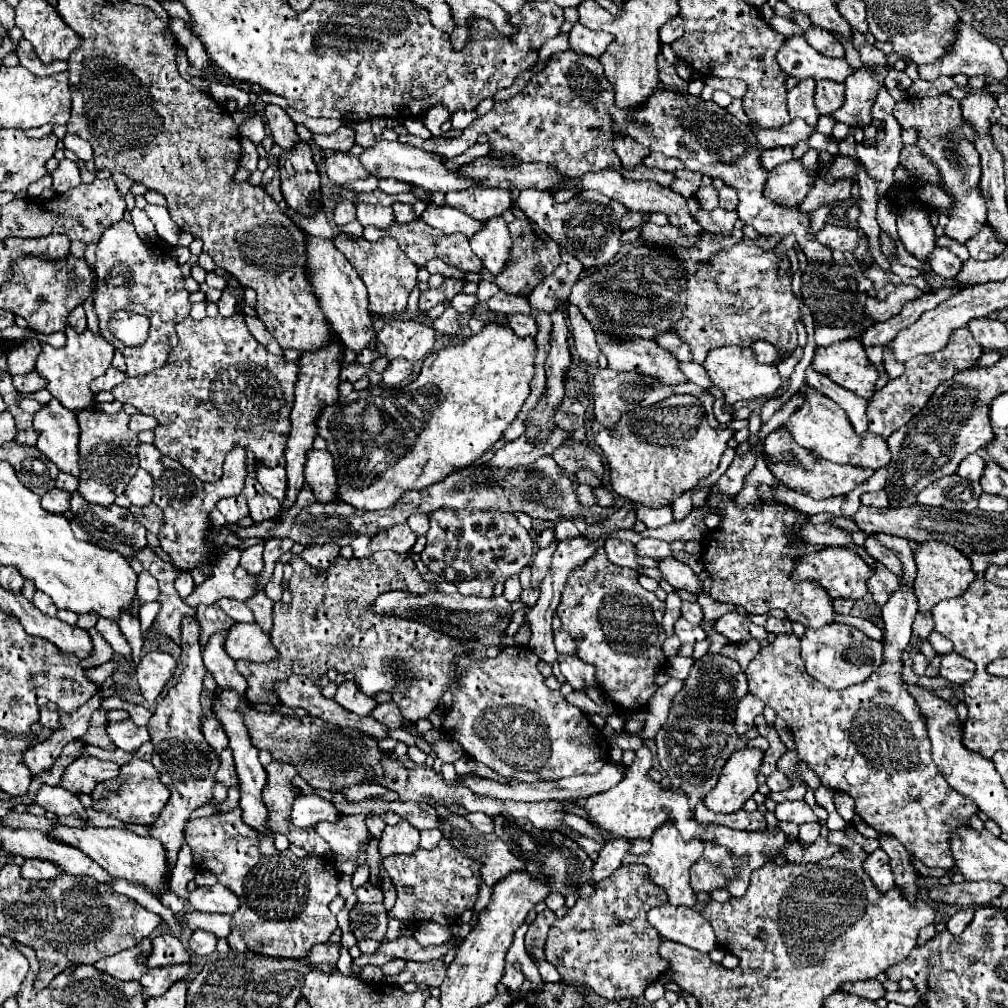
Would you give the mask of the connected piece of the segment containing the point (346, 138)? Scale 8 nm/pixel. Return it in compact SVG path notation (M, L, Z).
M336 129L330 135L312 135L312 141L320 149L350 149L354 145L354 131L352 129Z

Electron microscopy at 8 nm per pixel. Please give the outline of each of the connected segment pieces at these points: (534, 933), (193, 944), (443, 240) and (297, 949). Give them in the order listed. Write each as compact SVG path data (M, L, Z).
M544 909L542 913L536 915L536 919L530 923L530 929L526 933L526 939L524 939L524 945L526 945L526 951L532 959L536 961L542 961L544 959L544 943L546 943L546 935L548 935L548 929L550 925L554 923L554 913L550 909Z
M194 931L188 939L188 949L192 949L196 955L210 955L216 951L216 935L208 931Z
M422 219L418 221L412 221L412 223L392 223L388 229L386 229L386 235L388 237L394 237L400 245L400 249L408 255L408 259L418 265L418 267L426 267L426 263L430 259L442 259L444 263L450 263L454 267L458 267L460 271L474 271L474 273L480 273L484 267L482 267L482 261L472 253L470 249L470 243L468 243L468 237L462 235L462 233L454 233L454 235L446 235L442 233L440 229L434 229L430 225L426 225Z
M240 807L218 813L210 817L198 817L186 823L186 843L192 851L194 865L198 869L210 871L218 877L218 883L228 887L238 899L240 907L232 915L232 931L228 935L228 945L234 955L254 953L268 957L290 957L298 959L308 955L316 943L326 943L334 929L338 927L336 915L328 909L330 901L338 895L338 871L334 863L326 857L298 859L290 849L276 851L274 841L268 835L260 835L248 827L240 817Z

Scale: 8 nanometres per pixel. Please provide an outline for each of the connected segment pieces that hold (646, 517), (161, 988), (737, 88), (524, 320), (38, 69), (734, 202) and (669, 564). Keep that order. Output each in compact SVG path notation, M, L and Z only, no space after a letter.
M632 505L636 519L642 521L646 527L662 527L672 523L672 509L670 507L662 507L660 511L656 509L648 509L648 507L640 507L640 505Z
M188 963L184 967L158 967L156 971L148 971L140 979L144 1001L164 995L176 981L184 979L186 975L188 975Z
M706 77L704 79L706 85L710 85L712 89L722 89L728 95L732 95L732 99L742 99L746 93L746 83L742 79L718 79L718 77Z
M516 313L516 315L508 317L508 325L510 325L510 329L512 329L520 339L524 339L524 337L534 337L536 331L538 331L536 321L534 321L532 315L520 315L520 313Z
M22 39L22 41L18 43L16 55L18 55L18 59L20 59L20 65L24 65L28 71L32 71L32 73L36 73L36 75L40 75L40 77L50 77L50 75L64 72L68 68L67 61L62 60L56 60L48 65L40 63L40 61L36 59L34 51L32 51L32 45L30 45L26 39Z
M724 185L720 189L720 207L724 207L724 209L736 209L738 207L738 195L728 185Z
M664 557L658 561L658 569L662 573L662 577L674 587L674 589L684 589L690 593L698 593L700 589L700 579L696 573L692 573L692 569L672 557Z

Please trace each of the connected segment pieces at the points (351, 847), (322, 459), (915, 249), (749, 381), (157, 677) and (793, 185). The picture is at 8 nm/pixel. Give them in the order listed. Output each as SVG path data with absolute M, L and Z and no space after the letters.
M346 815L340 823L318 823L314 829L326 839L330 849L344 857L358 857L362 845L370 839L364 823L366 815Z
M312 449L306 453L306 465L304 465L304 481L310 485L314 497L320 503L330 503L336 499L336 471L332 457L328 451Z
M904 207L904 211L898 211L898 235L906 251L918 261L926 261L928 251L932 251L932 243L936 241L928 215L924 215L920 207Z
M736 345L718 347L716 351L708 353L704 367L706 367L712 383L718 389L722 389L726 403L730 403L730 405L734 405L736 401L742 401L742 399L752 399L752 397L776 393L782 387L782 377L778 373L776 365L758 363L754 357L754 351L750 347L736 347Z
M160 651L144 655L140 665L136 667L136 679L142 697L146 701L156 701L164 685L174 677L174 673L176 673L176 659L172 655Z
M788 161L780 167L774 167L766 179L764 195L778 205L796 207L802 203L806 193L810 191L810 185L814 183L814 177L802 167L802 161Z

